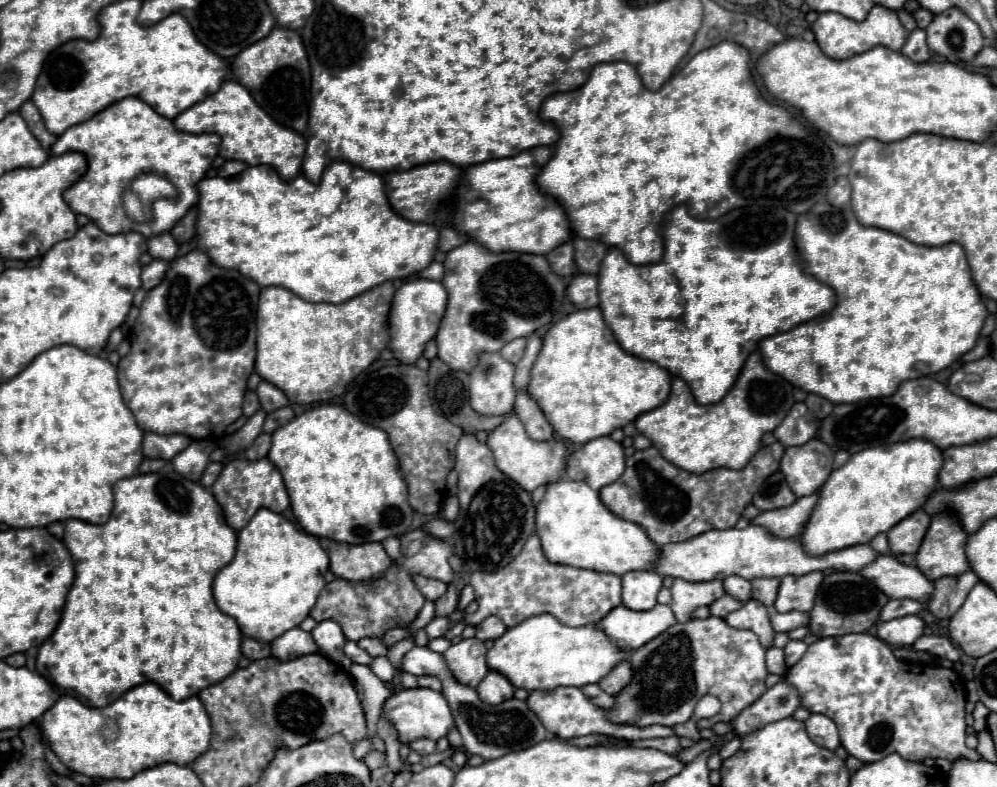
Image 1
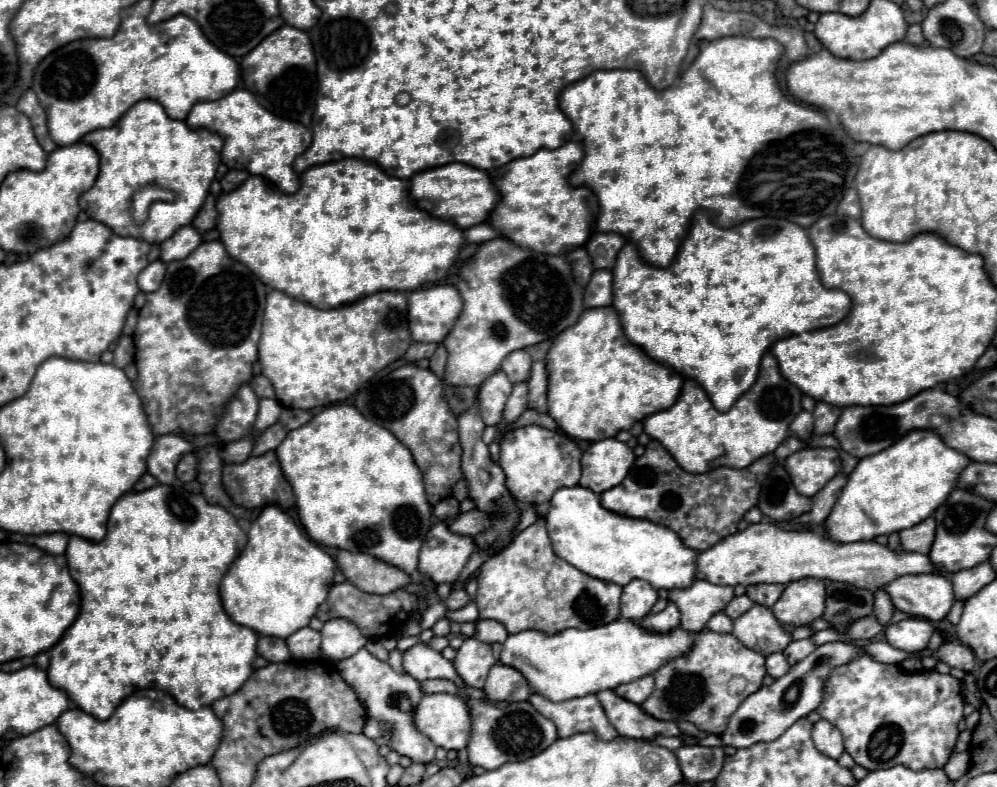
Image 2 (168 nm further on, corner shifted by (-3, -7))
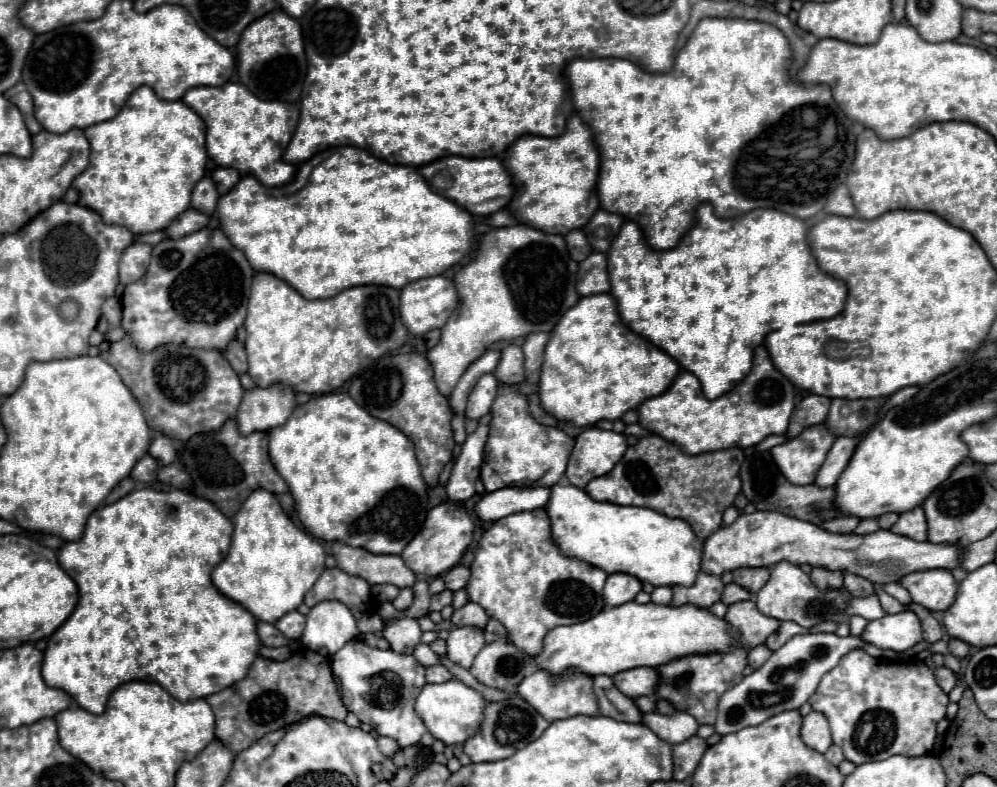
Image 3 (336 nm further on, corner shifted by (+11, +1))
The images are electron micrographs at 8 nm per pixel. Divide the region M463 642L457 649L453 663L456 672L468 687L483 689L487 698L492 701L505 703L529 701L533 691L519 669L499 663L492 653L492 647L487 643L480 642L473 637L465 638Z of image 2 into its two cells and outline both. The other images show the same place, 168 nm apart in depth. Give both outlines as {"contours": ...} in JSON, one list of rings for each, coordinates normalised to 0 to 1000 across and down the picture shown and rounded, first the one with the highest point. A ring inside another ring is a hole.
{"contours":[[[[474,809],[464,816],[454,839],[455,849],[469,873],[484,875],[491,849],[499,840],[488,817]]],[[[501,841],[491,849],[484,877],[490,889],[507,893],[531,891],[535,882],[521,850]]]]}

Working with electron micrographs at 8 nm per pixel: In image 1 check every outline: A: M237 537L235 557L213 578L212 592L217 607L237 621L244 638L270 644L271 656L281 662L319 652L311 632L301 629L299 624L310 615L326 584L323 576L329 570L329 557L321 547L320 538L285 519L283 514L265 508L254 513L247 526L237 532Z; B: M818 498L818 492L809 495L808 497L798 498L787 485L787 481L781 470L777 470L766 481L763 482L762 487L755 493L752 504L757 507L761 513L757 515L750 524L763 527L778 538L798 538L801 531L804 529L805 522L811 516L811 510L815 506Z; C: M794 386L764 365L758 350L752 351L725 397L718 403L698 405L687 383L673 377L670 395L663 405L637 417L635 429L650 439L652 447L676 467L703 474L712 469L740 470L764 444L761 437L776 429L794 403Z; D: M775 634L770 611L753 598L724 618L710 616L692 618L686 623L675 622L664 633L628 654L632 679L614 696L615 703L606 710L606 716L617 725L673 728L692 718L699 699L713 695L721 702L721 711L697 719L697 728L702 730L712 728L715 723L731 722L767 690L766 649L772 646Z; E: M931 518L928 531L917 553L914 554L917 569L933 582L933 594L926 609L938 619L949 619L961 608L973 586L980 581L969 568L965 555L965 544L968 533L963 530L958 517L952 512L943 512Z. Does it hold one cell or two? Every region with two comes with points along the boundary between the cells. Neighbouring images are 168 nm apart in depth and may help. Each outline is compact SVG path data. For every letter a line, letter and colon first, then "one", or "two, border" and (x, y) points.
A: two, border (299, 627), (289, 628), (269, 643)
B: two, border (797, 497), (787, 506), (761, 512)
C: one
D: two, border (724, 618), (729, 625), (735, 628), (747, 628), (750, 630), (758, 638), (765, 650)
E: two, border (970, 570), (965, 570), (957, 576), (941, 576), (933, 582)

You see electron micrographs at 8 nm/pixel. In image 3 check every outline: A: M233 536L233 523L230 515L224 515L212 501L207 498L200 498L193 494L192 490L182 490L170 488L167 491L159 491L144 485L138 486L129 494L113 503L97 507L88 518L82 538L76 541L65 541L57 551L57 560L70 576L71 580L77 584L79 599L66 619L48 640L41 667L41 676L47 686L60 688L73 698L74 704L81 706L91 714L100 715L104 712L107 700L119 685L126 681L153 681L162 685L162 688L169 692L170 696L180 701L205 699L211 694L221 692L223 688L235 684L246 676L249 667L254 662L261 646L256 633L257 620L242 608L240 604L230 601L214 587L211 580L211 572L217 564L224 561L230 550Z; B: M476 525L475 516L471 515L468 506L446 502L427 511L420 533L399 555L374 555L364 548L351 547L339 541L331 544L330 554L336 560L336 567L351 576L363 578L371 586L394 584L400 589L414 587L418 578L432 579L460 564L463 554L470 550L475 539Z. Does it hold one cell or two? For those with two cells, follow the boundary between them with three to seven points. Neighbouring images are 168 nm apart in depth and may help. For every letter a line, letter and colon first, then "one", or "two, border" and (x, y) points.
A: one
B: two, border (399, 555), (403, 562), (418, 577)

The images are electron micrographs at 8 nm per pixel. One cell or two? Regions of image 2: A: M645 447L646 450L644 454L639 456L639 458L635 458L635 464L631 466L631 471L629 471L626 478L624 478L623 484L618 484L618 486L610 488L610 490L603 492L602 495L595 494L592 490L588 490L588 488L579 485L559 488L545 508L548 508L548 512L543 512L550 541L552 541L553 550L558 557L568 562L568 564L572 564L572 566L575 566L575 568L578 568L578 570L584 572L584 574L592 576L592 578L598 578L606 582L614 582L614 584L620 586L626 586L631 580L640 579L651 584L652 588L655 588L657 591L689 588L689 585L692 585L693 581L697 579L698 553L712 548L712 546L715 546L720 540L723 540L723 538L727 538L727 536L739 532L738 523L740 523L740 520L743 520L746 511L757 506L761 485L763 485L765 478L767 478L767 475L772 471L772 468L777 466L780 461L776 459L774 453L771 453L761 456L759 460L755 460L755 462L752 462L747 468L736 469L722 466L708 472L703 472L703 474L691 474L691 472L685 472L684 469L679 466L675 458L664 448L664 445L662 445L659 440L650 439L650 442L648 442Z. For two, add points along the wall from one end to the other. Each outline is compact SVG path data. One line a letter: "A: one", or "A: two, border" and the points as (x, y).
A: two, border (600, 495), (599, 500), (604, 507), (621, 515), (661, 523), (698, 552)

